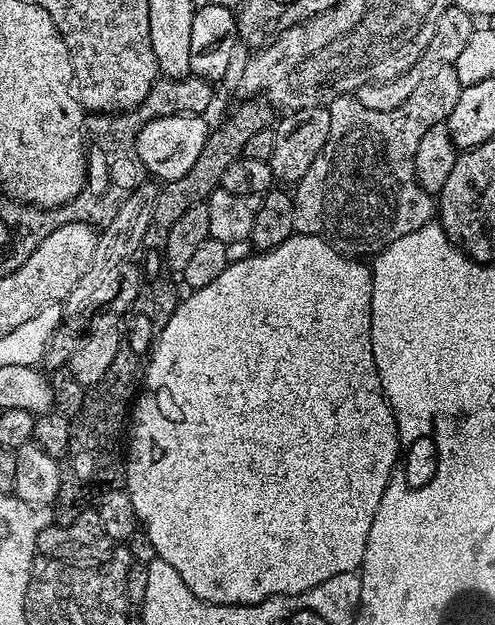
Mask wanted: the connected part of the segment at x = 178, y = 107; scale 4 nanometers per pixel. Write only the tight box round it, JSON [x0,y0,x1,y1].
[80,74,213,230]

